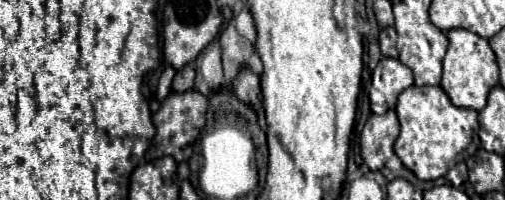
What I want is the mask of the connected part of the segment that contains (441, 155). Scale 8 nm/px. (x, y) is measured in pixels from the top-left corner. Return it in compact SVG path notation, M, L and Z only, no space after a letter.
M413 85L403 91L397 101L397 117L401 123L401 133L395 141L395 153L421 181L433 181L447 175L447 171L461 161L463 149L479 131L479 113L475 109L455 107L441 87Z

